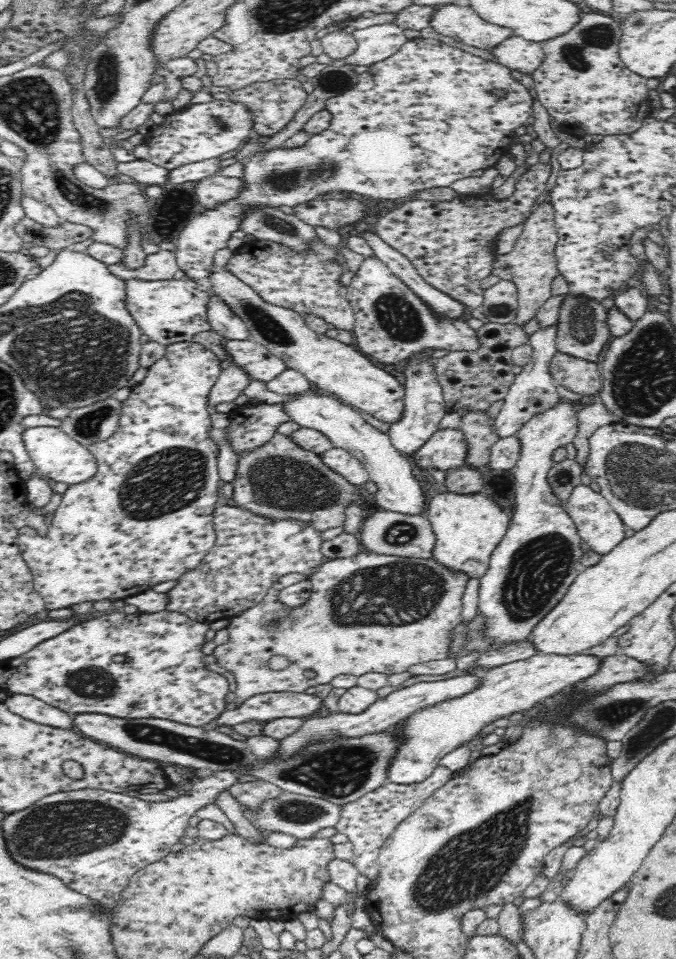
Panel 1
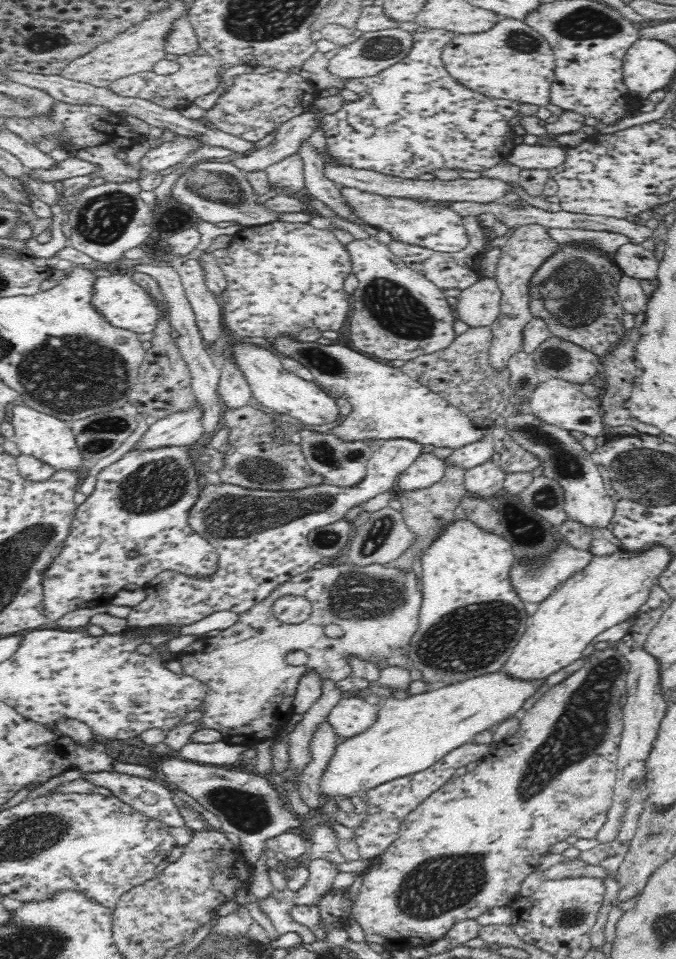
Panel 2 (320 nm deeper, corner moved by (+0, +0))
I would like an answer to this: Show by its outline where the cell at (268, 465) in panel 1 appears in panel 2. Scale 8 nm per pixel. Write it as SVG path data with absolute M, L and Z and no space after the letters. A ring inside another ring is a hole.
M246 405L236 409L225 409L220 420L220 429L228 430L226 437L226 445L228 450L224 454L224 464L218 470L222 483L232 484L254 490L298 490L308 486L320 485L324 483L324 479L320 474L314 472L313 468L306 462L300 445L294 445L290 441L286 441L281 445L276 445L272 441L272 432L274 427L270 423L271 416L267 416L264 412L254 409Z

